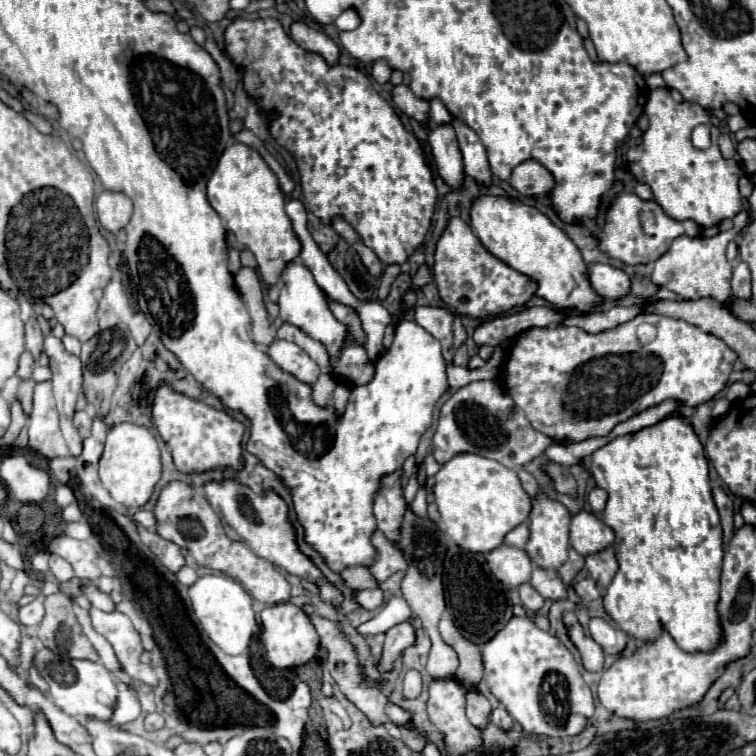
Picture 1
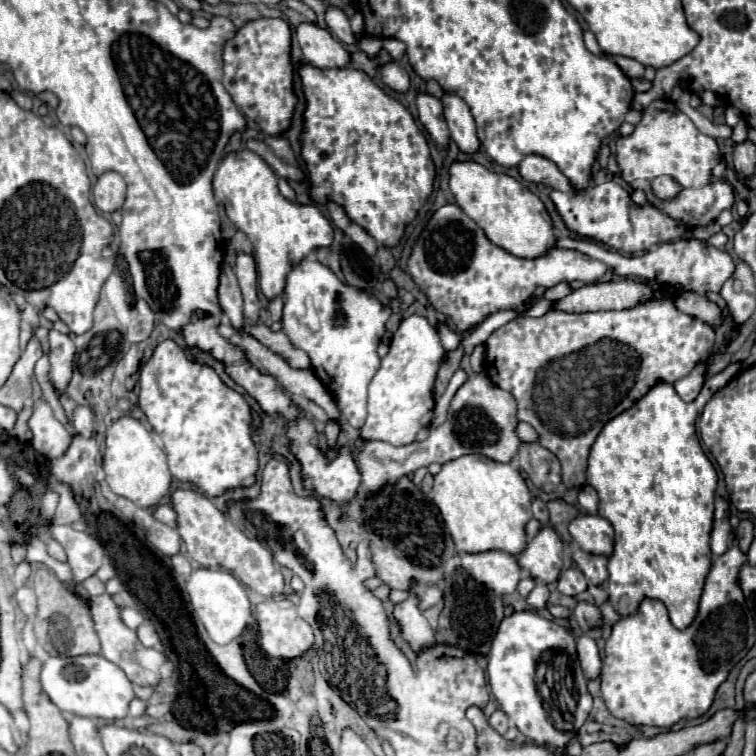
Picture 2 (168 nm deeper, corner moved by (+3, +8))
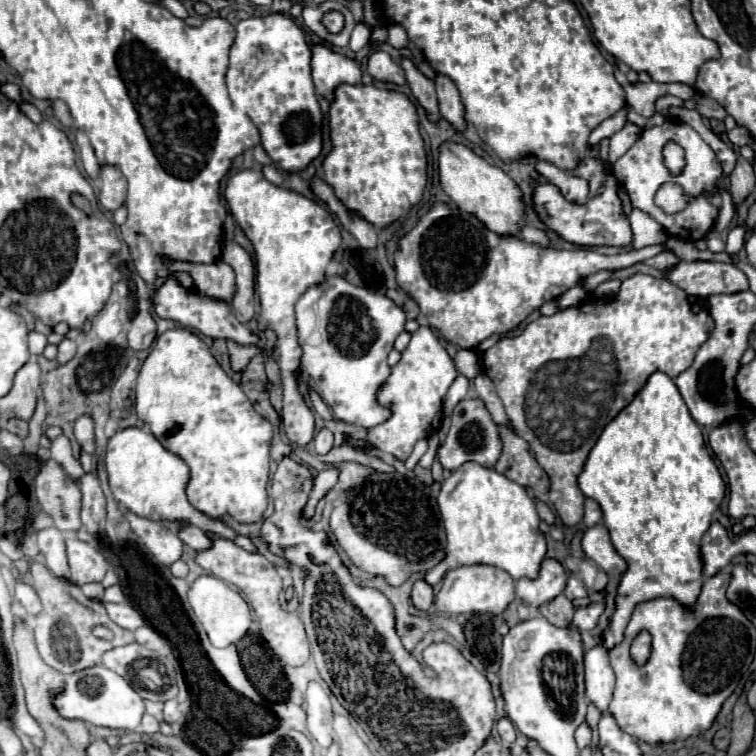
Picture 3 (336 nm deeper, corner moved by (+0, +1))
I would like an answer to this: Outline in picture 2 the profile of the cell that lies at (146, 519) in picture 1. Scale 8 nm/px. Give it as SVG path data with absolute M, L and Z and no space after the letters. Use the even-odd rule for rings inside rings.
M166 504L158 506L154 510L154 518L160 520L160 522L164 522L164 524L168 524L170 528L176 528L176 512L174 512L172 506L166 506Z

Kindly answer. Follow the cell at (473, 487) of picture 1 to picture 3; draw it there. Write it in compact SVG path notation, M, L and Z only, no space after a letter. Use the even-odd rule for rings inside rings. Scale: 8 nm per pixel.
M469 461L459 469L455 469L451 477L447 477L441 483L437 503L447 531L447 551L459 565L475 565L475 563L493 565L505 569L513 579L537 577L539 565L547 553L547 543L543 533L539 531L539 515L535 501L529 497L523 485L507 479L505 475L499 475L495 469L487 469L481 467L479 463Z

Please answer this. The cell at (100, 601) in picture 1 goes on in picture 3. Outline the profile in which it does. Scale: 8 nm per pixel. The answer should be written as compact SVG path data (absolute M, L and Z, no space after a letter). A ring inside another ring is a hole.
M87 583L87 585L83 585L83 595L89 597L89 599L101 601L103 599L103 591L105 591L105 587L101 583Z

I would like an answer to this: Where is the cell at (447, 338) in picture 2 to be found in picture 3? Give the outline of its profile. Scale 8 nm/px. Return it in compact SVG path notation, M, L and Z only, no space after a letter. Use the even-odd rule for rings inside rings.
M459 349L457 355L453 357L453 363L455 363L457 371L463 373L467 379L473 379L473 377L479 375L481 369L483 369L481 357L477 357L477 353L467 351L467 349Z

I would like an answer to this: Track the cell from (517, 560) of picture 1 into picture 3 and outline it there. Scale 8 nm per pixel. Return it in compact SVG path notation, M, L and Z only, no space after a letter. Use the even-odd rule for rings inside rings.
M461 565L457 569L447 571L443 587L435 597L435 609L447 611L449 615L459 615L459 613L499 615L507 609L507 605L513 599L515 599L515 579L511 579L507 571L491 565Z

